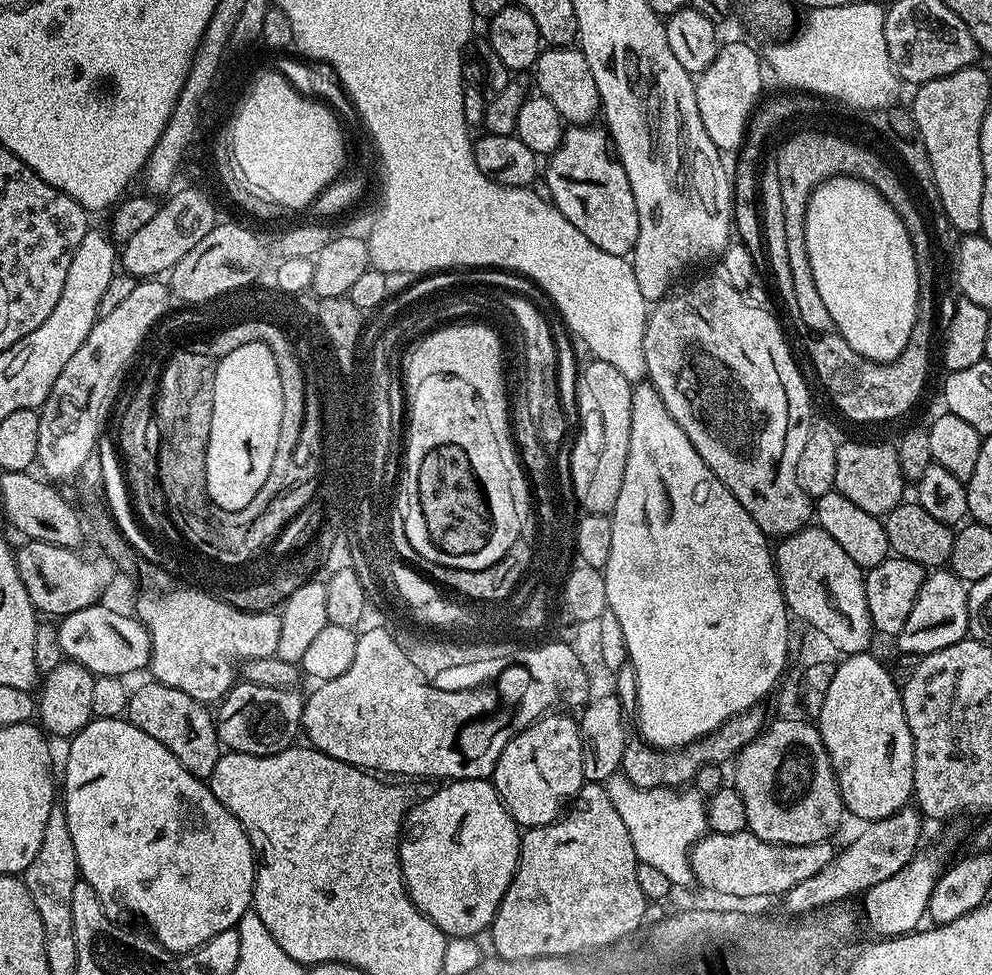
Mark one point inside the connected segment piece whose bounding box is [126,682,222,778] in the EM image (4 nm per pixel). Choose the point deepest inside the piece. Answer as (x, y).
(181, 723)

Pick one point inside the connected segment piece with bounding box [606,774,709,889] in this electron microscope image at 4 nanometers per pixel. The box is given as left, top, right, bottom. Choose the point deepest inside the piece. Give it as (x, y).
(665, 823)

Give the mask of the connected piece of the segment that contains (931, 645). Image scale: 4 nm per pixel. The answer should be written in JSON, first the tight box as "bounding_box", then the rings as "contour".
{"bounding_box":[894,570,969,658],"contour":[[[932,570],[925,575],[922,586],[918,590],[918,598],[914,598],[914,607],[910,609],[910,618],[906,618],[906,622],[902,626],[902,630],[897,632],[894,637],[894,643],[905,652],[906,655],[912,656],[911,658],[919,658],[921,656],[929,656],[931,652],[938,650],[946,650],[946,646],[954,646],[960,640],[968,636],[968,589],[969,585],[963,580],[959,580],[951,570]]]}

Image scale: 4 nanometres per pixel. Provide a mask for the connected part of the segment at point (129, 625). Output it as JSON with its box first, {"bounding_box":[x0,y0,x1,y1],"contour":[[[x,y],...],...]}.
{"bounding_box":[55,602,152,678],"contour":[[[104,602],[74,610],[74,614],[63,617],[55,625],[57,644],[63,655],[73,664],[86,666],[93,676],[119,676],[128,678],[131,672],[140,672],[149,667],[152,659],[150,636],[141,620],[135,615],[115,612]]]}

